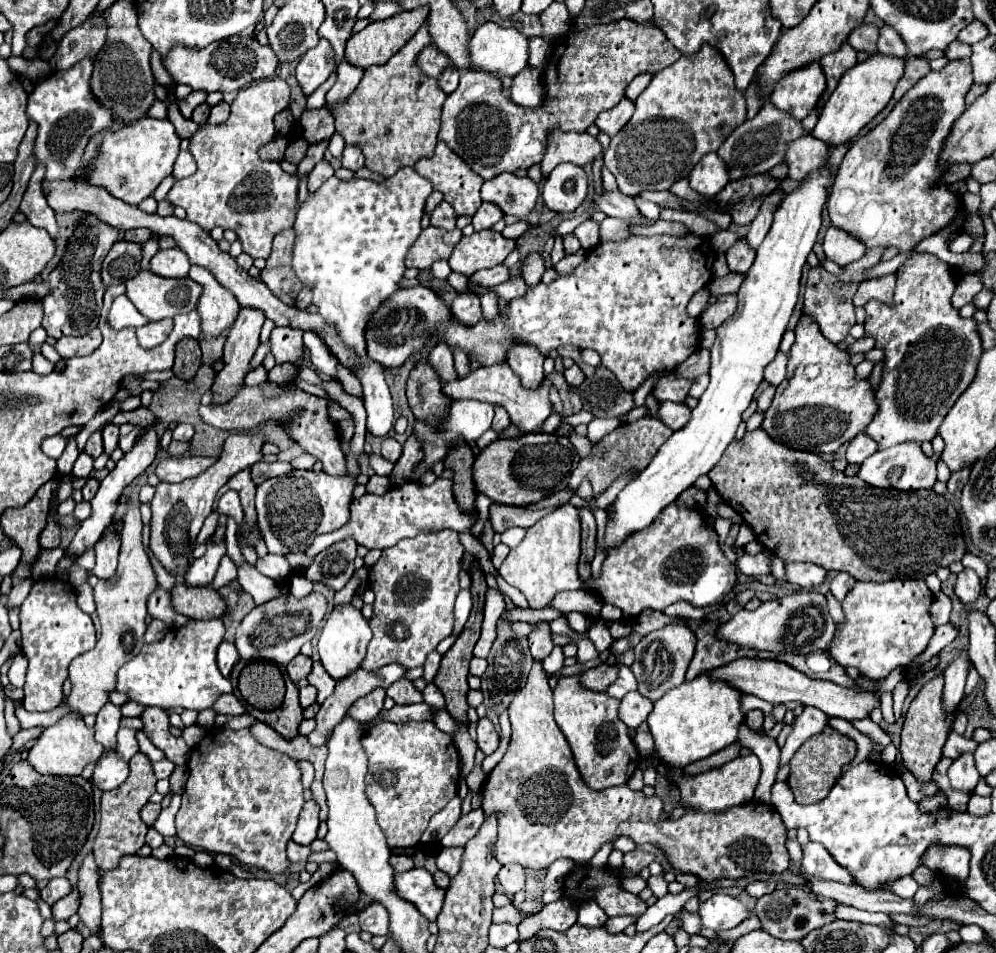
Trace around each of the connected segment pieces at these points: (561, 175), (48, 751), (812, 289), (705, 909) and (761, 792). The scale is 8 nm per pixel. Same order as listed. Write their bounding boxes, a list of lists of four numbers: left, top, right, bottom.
[[544,164,588,214],[28,714,102,776],[802,246,884,344],[700,894,752,930],[738,724,780,804]]

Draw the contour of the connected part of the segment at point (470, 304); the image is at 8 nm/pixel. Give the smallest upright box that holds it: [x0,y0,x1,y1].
[452,294,482,326]

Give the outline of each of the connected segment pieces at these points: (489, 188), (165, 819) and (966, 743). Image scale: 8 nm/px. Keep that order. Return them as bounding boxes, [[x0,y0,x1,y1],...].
[[482,174,538,218],[152,794,180,836],[944,732,976,758]]

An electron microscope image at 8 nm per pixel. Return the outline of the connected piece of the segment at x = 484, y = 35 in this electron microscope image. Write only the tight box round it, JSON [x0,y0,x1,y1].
[470,24,528,76]

